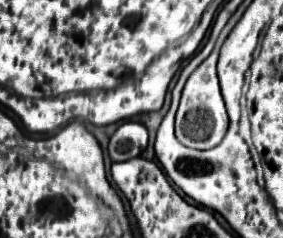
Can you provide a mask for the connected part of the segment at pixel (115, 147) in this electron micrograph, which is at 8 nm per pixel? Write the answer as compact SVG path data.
M124 122L112 134L108 154L114 162L126 162L140 156L148 146L148 130L140 122Z

